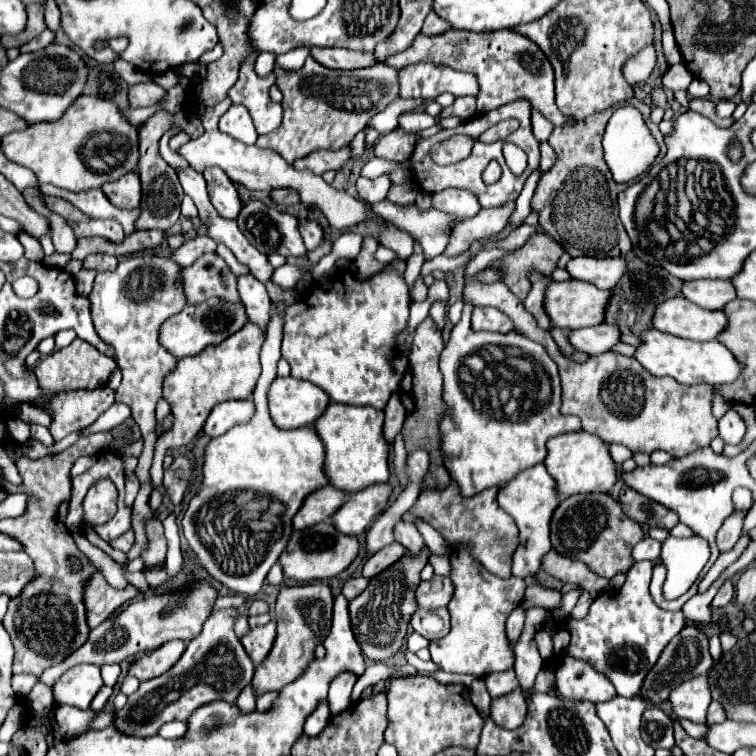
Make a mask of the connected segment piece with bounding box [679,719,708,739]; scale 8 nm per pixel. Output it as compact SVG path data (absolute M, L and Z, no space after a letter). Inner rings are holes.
M686 719L679 720L681 726L690 736L698 739L704 739L707 733L707 725L706 724L694 724Z

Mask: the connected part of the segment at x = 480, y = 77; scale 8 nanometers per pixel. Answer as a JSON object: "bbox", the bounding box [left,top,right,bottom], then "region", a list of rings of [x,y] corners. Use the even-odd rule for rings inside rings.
{"bbox":[386,30,576,126],"region":[[[448,30],[440,36],[418,34],[408,50],[390,56],[386,64],[392,68],[402,68],[414,62],[434,62],[450,66],[454,70],[472,72],[480,86],[480,94],[476,96],[478,113],[486,113],[518,98],[524,98],[536,110],[540,110],[554,126],[576,124],[574,118],[564,116],[554,106],[554,70],[546,54],[530,38],[514,30],[494,30],[492,34],[472,34],[470,30]]]}

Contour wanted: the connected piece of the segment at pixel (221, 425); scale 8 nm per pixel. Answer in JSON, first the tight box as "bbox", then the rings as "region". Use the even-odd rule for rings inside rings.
{"bbox":[204,400,256,438],"region":[[[226,400],[214,406],[212,414],[206,420],[204,432],[212,438],[228,432],[236,424],[244,424],[252,418],[256,406],[252,400]]]}

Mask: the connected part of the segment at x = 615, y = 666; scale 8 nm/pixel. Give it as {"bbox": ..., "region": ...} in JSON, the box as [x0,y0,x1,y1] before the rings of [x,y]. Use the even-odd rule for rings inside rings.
{"bbox":[545,562,686,698],"region":[[[636,562],[626,574],[622,590],[610,590],[606,594],[600,594],[592,602],[588,618],[584,620],[570,618],[566,624],[562,624],[554,636],[554,656],[549,659],[552,661],[545,663],[546,668],[556,671],[556,660],[564,654],[570,654],[574,658],[586,660],[596,670],[606,674],[620,696],[626,698],[636,696],[648,670],[656,664],[666,644],[686,624],[682,612],[668,612],[652,602],[652,596],[648,592],[652,568],[654,568],[652,562]],[[640,656],[644,658],[642,664]]]}

